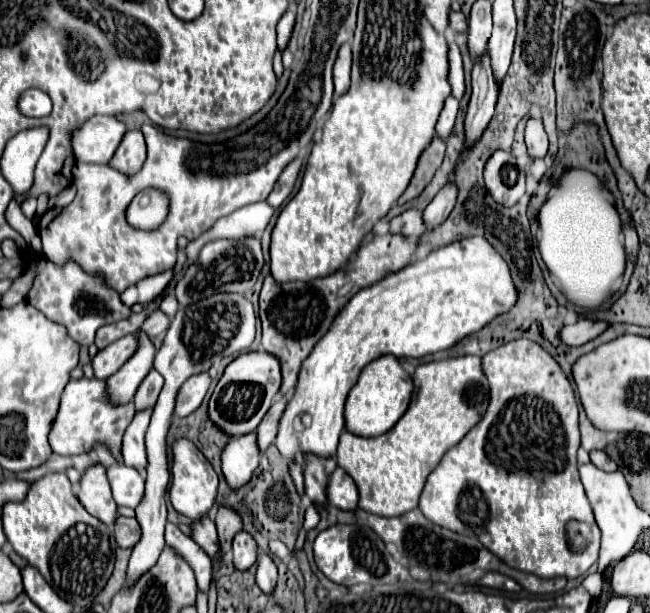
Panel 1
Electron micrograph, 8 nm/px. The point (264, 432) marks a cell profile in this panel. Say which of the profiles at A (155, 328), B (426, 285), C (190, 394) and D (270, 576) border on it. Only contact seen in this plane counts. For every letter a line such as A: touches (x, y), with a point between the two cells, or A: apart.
A: apart
B: touches (281, 415)
C: apart
D: apart

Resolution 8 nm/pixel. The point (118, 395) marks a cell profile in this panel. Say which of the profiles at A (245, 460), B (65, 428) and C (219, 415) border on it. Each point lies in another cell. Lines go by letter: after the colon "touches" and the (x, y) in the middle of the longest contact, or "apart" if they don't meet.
A: apart
B: touches (109, 399)
C: apart

